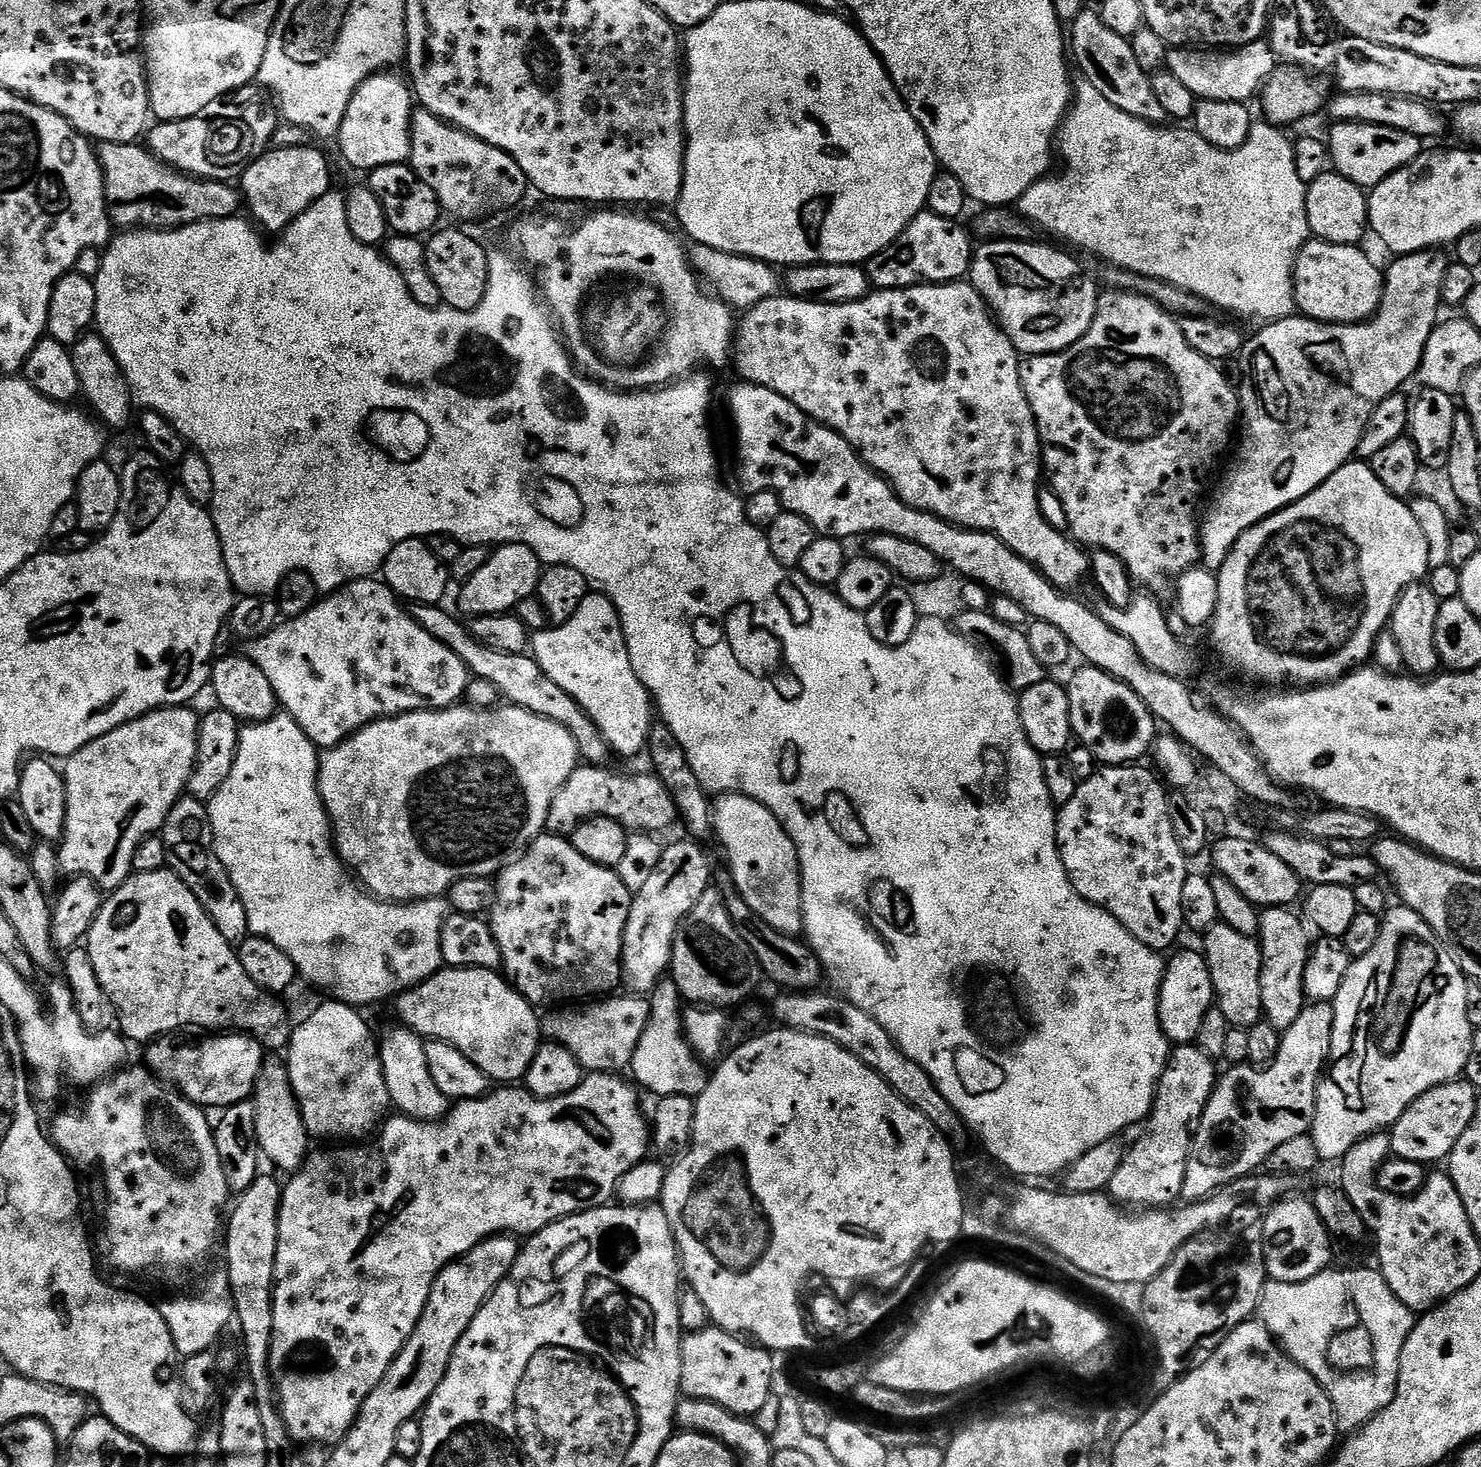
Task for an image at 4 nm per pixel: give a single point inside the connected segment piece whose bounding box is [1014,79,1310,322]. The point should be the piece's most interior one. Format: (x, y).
(1227, 225)

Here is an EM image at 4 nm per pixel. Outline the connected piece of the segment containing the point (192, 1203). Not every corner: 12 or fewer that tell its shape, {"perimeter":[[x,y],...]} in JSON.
{"perimeter":[[125,1067],[50,1124],[104,1175],[98,1252],[188,1272],[230,1193],[209,1113]]}

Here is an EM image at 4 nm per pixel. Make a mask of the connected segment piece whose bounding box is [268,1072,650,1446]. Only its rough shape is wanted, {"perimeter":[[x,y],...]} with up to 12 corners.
{"perimeter":[[611,1072],[500,1086],[280,1193],[268,1363],[335,1446],[444,1267],[607,1205]]}

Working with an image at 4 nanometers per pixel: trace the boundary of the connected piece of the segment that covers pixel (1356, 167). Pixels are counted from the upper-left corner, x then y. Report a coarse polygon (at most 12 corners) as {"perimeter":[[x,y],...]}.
{"perimeter":[[1332,124],[1331,167],[1365,190],[1414,162],[1420,137]]}

